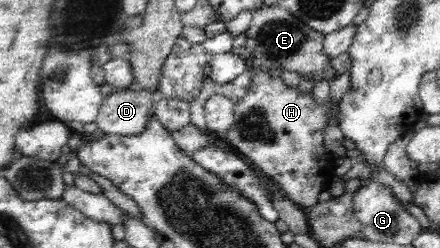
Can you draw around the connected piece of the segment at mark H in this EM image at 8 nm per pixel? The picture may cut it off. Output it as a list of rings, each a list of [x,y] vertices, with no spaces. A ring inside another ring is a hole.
[[[252,73],[252,83],[248,95],[235,103],[235,121],[225,133],[224,140],[251,164],[254,164],[262,173],[279,186],[284,195],[295,204],[309,209],[316,205],[318,195],[327,190],[336,171],[333,169],[337,159],[330,154],[324,144],[324,129],[328,125],[328,114],[332,99],[324,101],[322,105],[316,103],[312,91],[302,93],[296,87],[288,87],[284,79],[275,78],[270,73]]]

